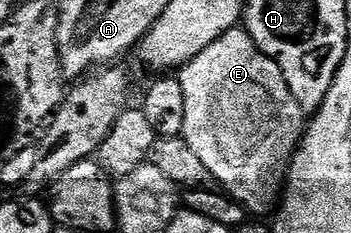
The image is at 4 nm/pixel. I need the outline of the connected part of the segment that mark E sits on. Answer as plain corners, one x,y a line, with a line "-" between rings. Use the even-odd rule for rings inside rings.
245,29
226,31
224,37
212,41
204,53
200,53
181,68
177,76
184,89
184,129
181,136
192,145
192,150
212,173
215,184
226,194
242,204
254,217
266,217
279,206
290,173
290,163
302,142
304,134
304,112
292,97
280,65
272,61
252,41

